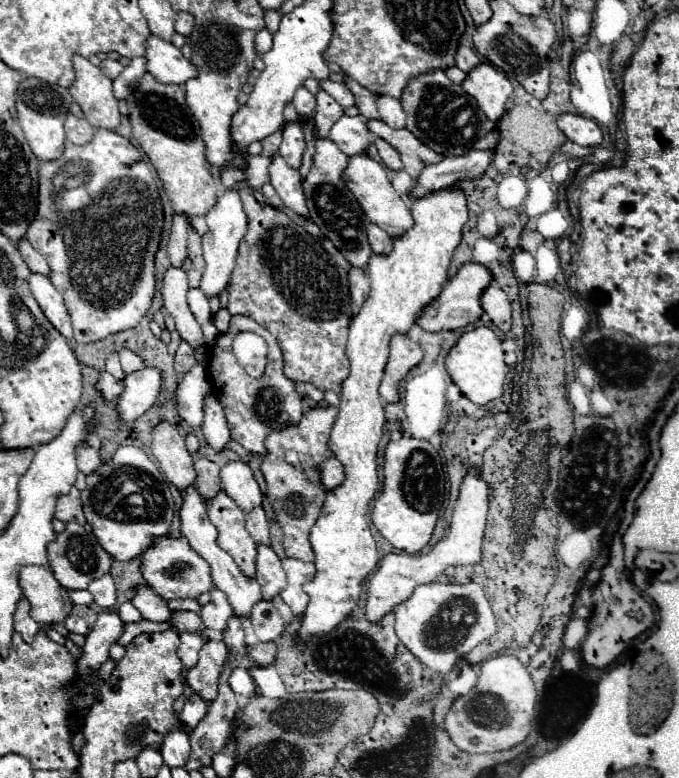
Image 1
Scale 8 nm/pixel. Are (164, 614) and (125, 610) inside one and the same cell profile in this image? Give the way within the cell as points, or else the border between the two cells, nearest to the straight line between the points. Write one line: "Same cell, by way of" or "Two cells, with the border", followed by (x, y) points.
Two cells, with the border (131, 602), (134, 604), (134, 607), (136, 607), (136, 609), (140, 611), (143, 620)

